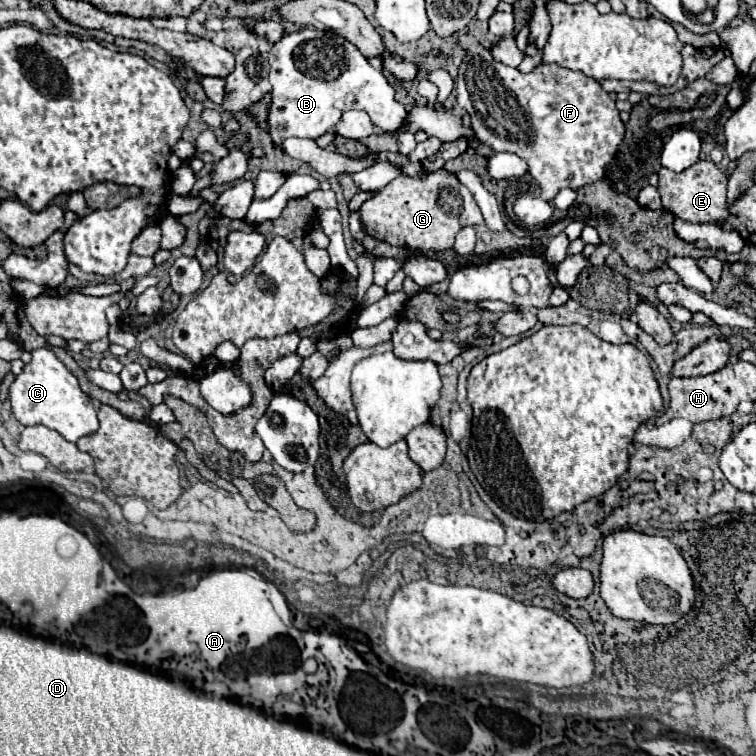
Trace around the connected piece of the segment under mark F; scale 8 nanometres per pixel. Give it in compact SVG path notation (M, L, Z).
M469 34L459 36L459 44L467 50L467 54L459 66L457 104L471 116L471 128L479 144L487 144L495 152L513 152L523 158L529 164L529 174L539 184L543 198L549 202L563 188L579 190L581 186L603 178L623 140L625 124L619 118L615 102L597 80L559 64L539 64L529 74L523 74L517 68L495 62L491 52Z

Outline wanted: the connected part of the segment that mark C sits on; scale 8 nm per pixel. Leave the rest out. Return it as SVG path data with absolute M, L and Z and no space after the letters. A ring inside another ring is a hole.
M39 348L33 354L33 360L23 368L23 372L15 378L9 388L9 402L13 416L23 426L47 426L57 430L65 440L77 442L83 436L91 436L99 430L97 412L93 400L81 392L77 378L57 360L57 356L47 350Z

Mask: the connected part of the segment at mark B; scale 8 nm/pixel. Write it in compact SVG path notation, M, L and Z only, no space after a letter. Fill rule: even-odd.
M303 28L299 32L283 36L279 42L273 44L269 52L269 82L273 86L271 90L271 106L269 106L269 136L277 150L283 148L283 140L287 138L319 138L321 134L335 128L341 114L345 110L363 110L369 114L371 122L389 134L395 134L403 124L407 124L407 108L395 100L395 90L387 82L387 78L381 74L379 68L375 68L349 40L343 36L331 32L331 30L317 30L317 28Z

